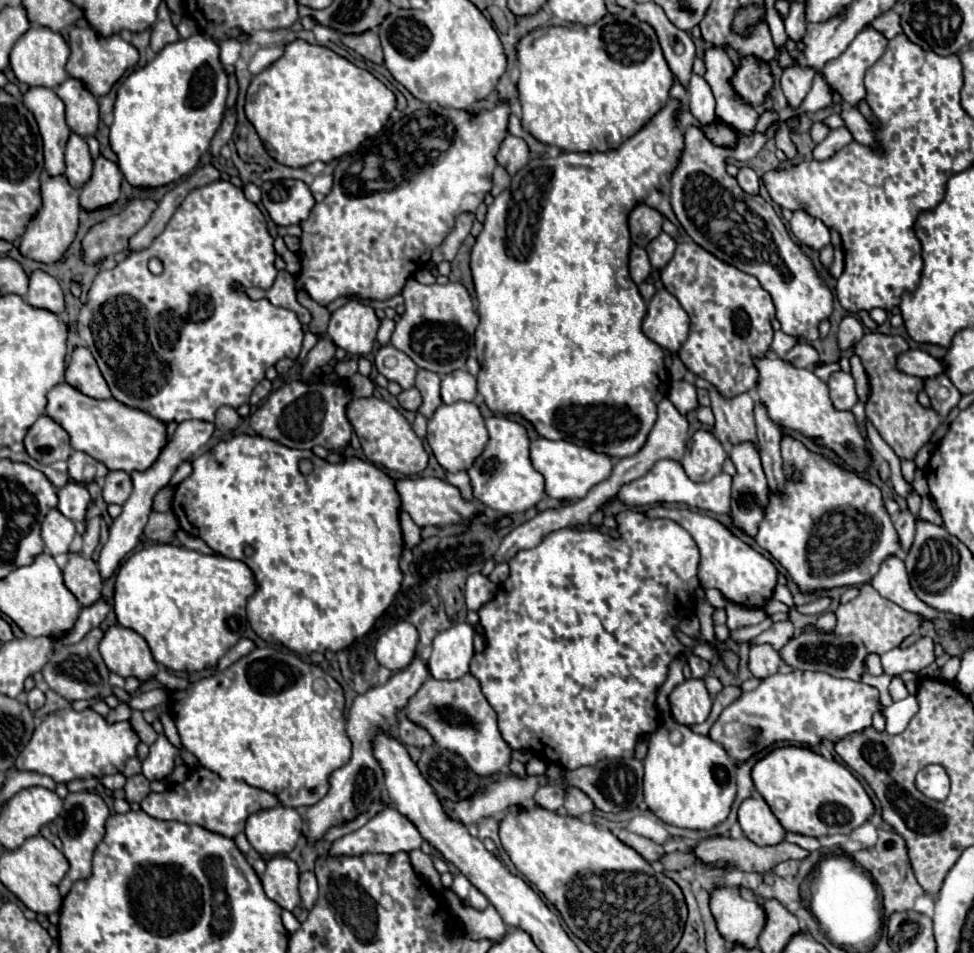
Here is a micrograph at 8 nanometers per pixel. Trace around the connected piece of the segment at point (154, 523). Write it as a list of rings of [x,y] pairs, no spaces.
[[[152,512],[150,514],[150,520],[144,528],[144,536],[152,542],[174,542],[176,540],[176,530],[180,528],[174,512],[164,512],[164,514],[158,514],[158,512]]]

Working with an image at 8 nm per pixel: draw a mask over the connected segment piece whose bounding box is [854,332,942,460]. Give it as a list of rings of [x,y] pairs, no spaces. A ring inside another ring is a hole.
[[[880,332],[866,334],[856,346],[854,352],[864,364],[864,370],[870,380],[870,398],[866,402],[866,416],[872,426],[880,432],[884,442],[896,452],[898,458],[912,460],[916,452],[932,438],[934,430],[940,426],[942,418],[932,408],[922,408],[916,400],[922,390],[922,378],[908,376],[898,372],[894,362],[896,356],[908,350],[908,342],[902,336],[884,336]]]

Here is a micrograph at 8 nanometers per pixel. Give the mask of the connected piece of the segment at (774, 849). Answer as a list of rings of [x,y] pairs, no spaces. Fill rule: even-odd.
[[[714,836],[714,838],[706,838],[702,840],[696,850],[688,852],[688,854],[678,854],[678,852],[672,852],[672,854],[666,854],[662,858],[662,864],[666,870],[682,870],[686,864],[694,862],[696,858],[708,862],[708,864],[720,864],[720,866],[728,866],[728,868],[736,868],[736,870],[744,870],[744,872],[770,872],[776,864],[784,862],[784,860],[804,860],[808,858],[808,850],[796,846],[796,844],[788,844],[788,842],[780,842],[776,846],[756,846],[754,842],[750,842],[748,838],[740,838],[740,840],[734,840],[734,838],[726,838],[726,836]]]

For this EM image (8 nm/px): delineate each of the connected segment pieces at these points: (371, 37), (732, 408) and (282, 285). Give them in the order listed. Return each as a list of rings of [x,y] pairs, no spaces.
[[[372,30],[372,32],[362,32],[360,36],[344,36],[342,32],[338,32],[342,36],[342,42],[356,50],[360,56],[364,56],[366,60],[372,60],[376,64],[382,64],[382,48],[380,48],[380,40],[378,40],[378,34]]]
[[[694,376],[694,384],[698,388],[708,390],[710,400],[712,400],[712,410],[716,416],[716,436],[720,442],[730,442],[730,444],[738,444],[744,440],[752,440],[758,442],[756,438],[756,426],[754,426],[754,400],[750,392],[744,392],[740,396],[734,398],[724,398],[720,396],[720,392],[716,388],[712,388],[712,384],[708,384],[708,380]]]
[[[280,270],[276,276],[276,282],[270,290],[262,291],[260,289],[244,288],[236,285],[237,290],[244,291],[252,300],[266,298],[274,304],[274,306],[282,306],[288,310],[294,310],[298,314],[298,320],[302,324],[308,324],[312,320],[310,312],[296,300],[296,284],[294,284],[294,276],[288,274],[286,270]]]

